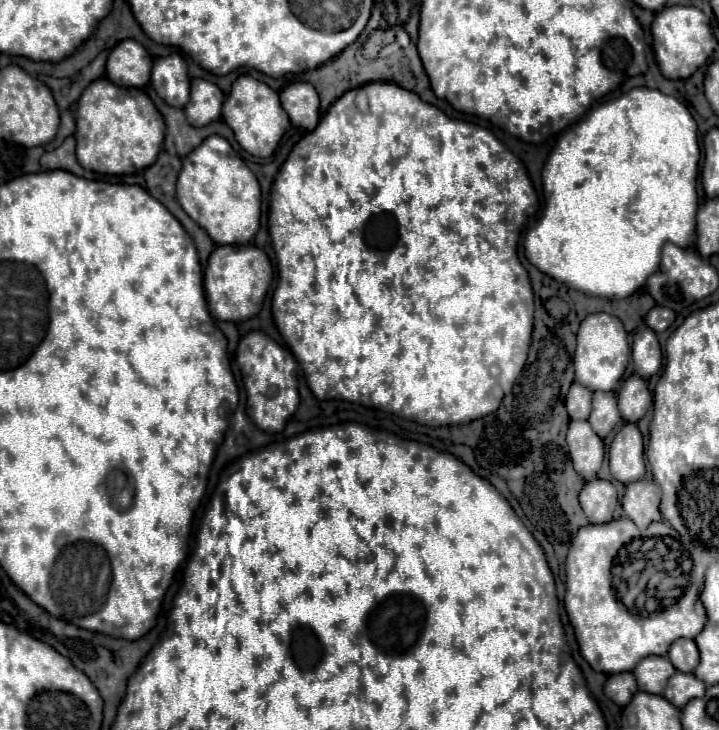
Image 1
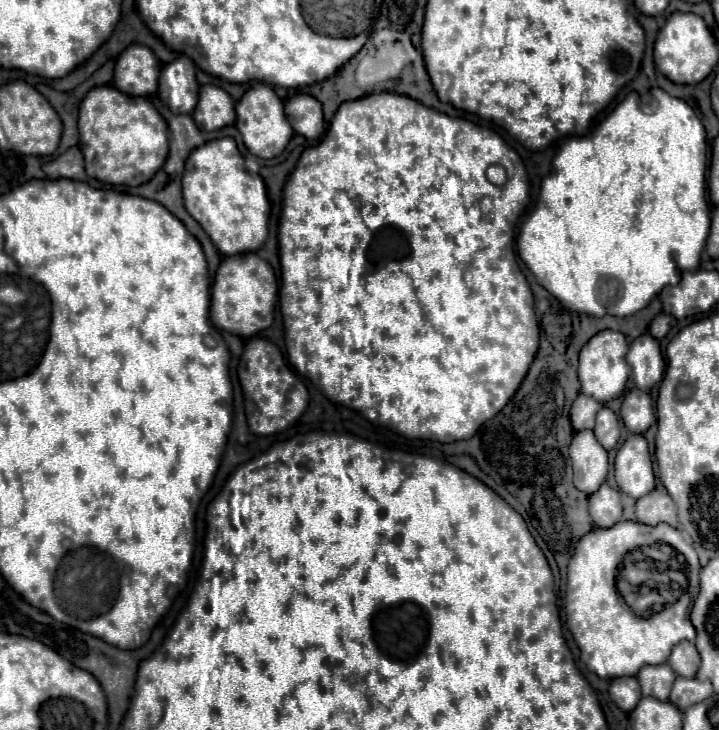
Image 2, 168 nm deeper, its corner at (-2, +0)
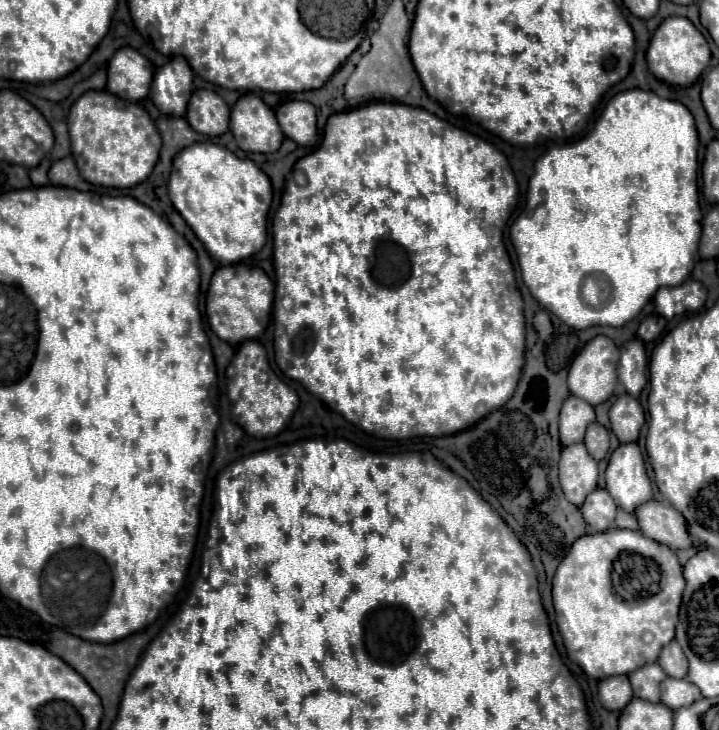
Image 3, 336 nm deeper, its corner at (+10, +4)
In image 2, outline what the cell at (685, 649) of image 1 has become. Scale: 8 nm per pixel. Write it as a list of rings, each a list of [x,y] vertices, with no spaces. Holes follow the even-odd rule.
[[[680,642],[676,648],[672,648],[668,664],[678,676],[694,678],[700,668],[700,656],[696,646],[692,642]]]

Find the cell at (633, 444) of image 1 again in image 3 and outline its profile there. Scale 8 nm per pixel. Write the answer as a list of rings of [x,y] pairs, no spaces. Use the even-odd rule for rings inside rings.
[[[636,442],[620,444],[612,452],[606,468],[606,490],[626,512],[634,512],[644,500],[652,498],[644,458]]]

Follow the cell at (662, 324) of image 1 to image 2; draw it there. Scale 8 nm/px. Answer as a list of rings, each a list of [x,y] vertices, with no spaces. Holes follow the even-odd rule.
[[[658,314],[650,324],[650,334],[656,336],[656,340],[662,340],[668,332],[670,332],[670,316],[668,314]]]

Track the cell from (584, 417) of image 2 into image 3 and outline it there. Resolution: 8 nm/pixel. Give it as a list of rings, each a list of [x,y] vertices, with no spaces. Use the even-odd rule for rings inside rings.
[[[568,396],[560,410],[560,442],[574,444],[584,440],[586,426],[596,420],[594,408],[576,396]]]

